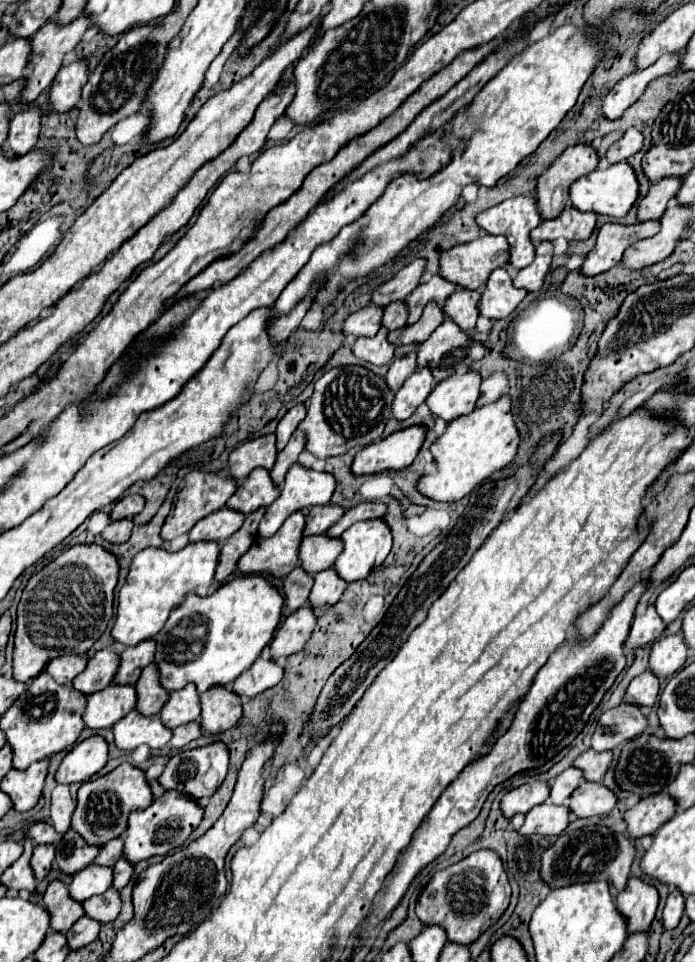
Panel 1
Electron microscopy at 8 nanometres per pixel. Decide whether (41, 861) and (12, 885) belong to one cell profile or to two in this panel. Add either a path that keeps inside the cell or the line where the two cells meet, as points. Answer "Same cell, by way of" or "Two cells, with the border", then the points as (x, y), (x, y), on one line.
Two cells, with the border (36, 844), (35, 850), (33, 851), (33, 856), (31, 857), (31, 867), (33, 868), (35, 877), (37, 878), (37, 881), (40, 884)

